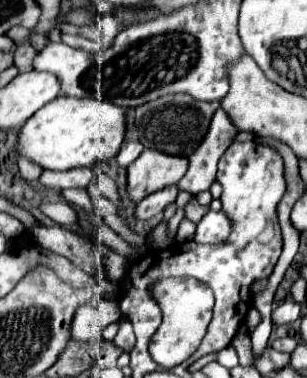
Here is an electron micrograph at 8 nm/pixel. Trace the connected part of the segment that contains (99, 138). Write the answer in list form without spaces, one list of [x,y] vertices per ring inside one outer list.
[[[57,97],[37,115],[29,117],[17,135],[17,155],[37,163],[43,169],[67,171],[73,167],[91,167],[97,161],[113,159],[125,139],[125,111],[113,103],[91,97]]]

